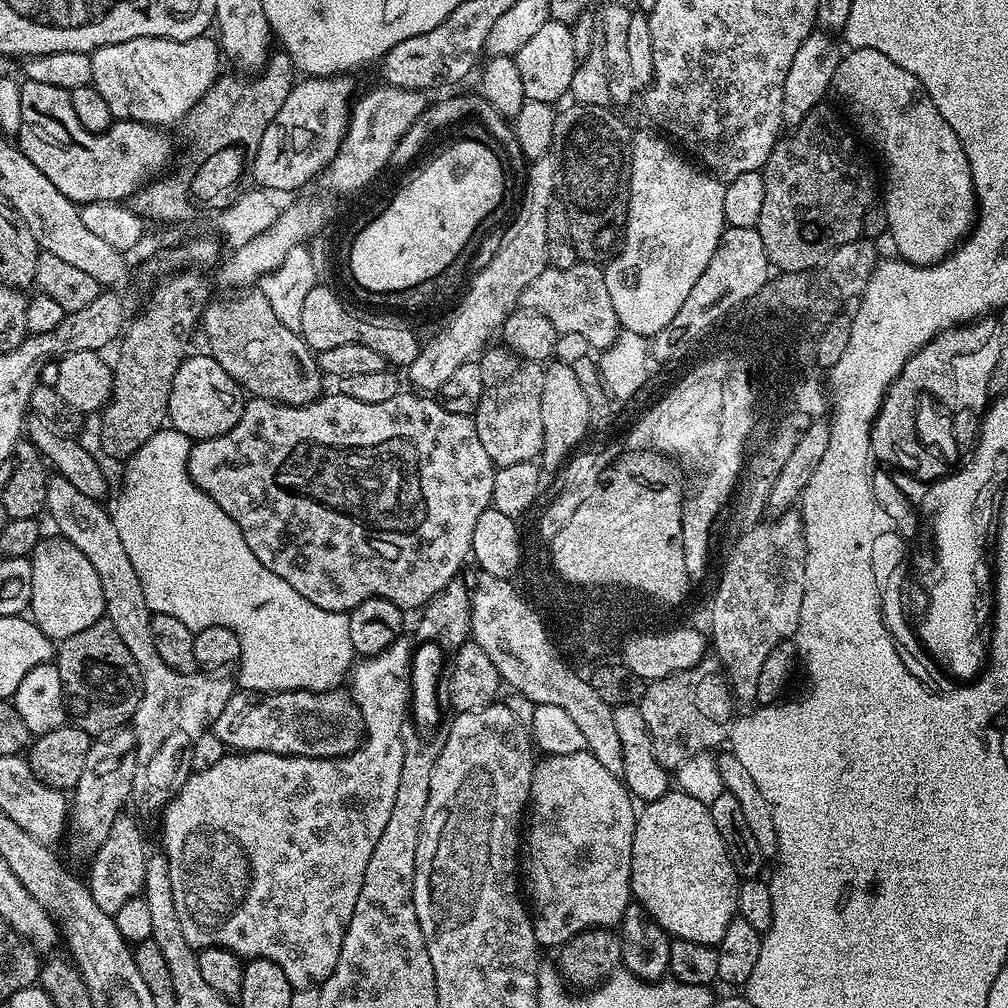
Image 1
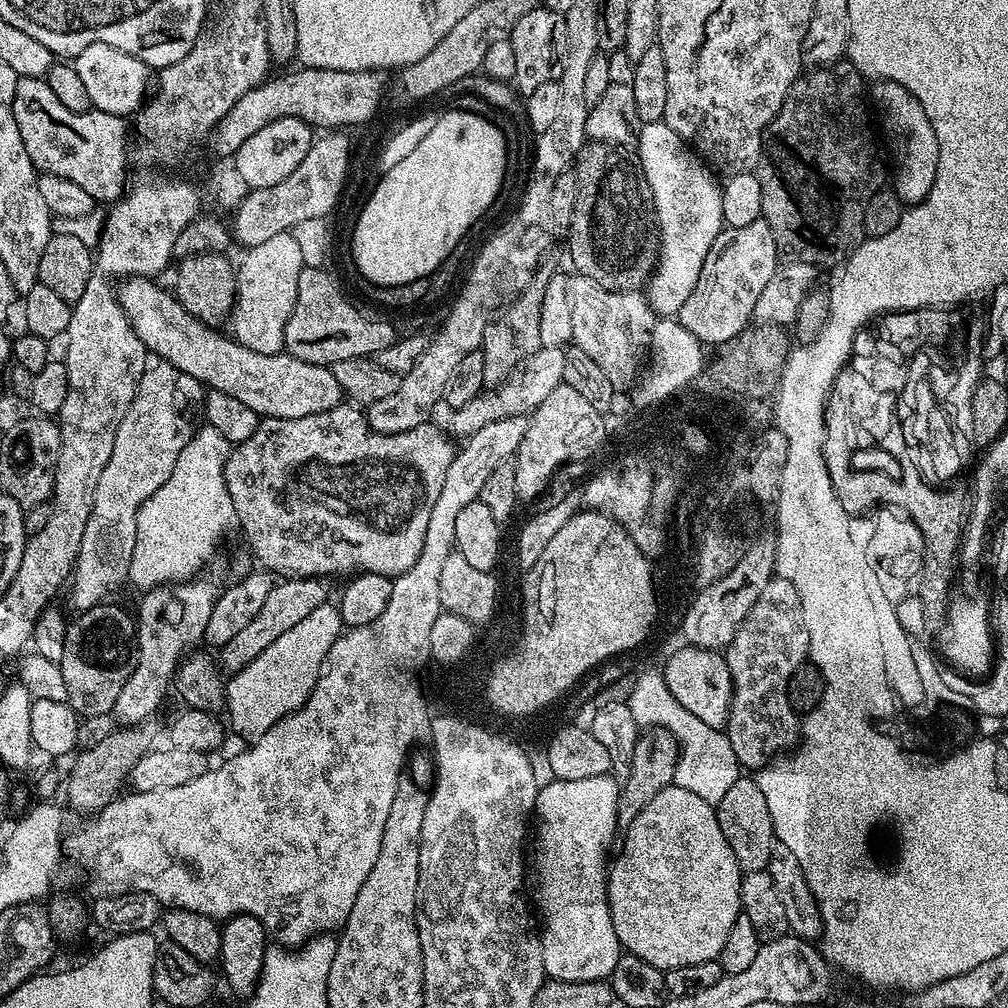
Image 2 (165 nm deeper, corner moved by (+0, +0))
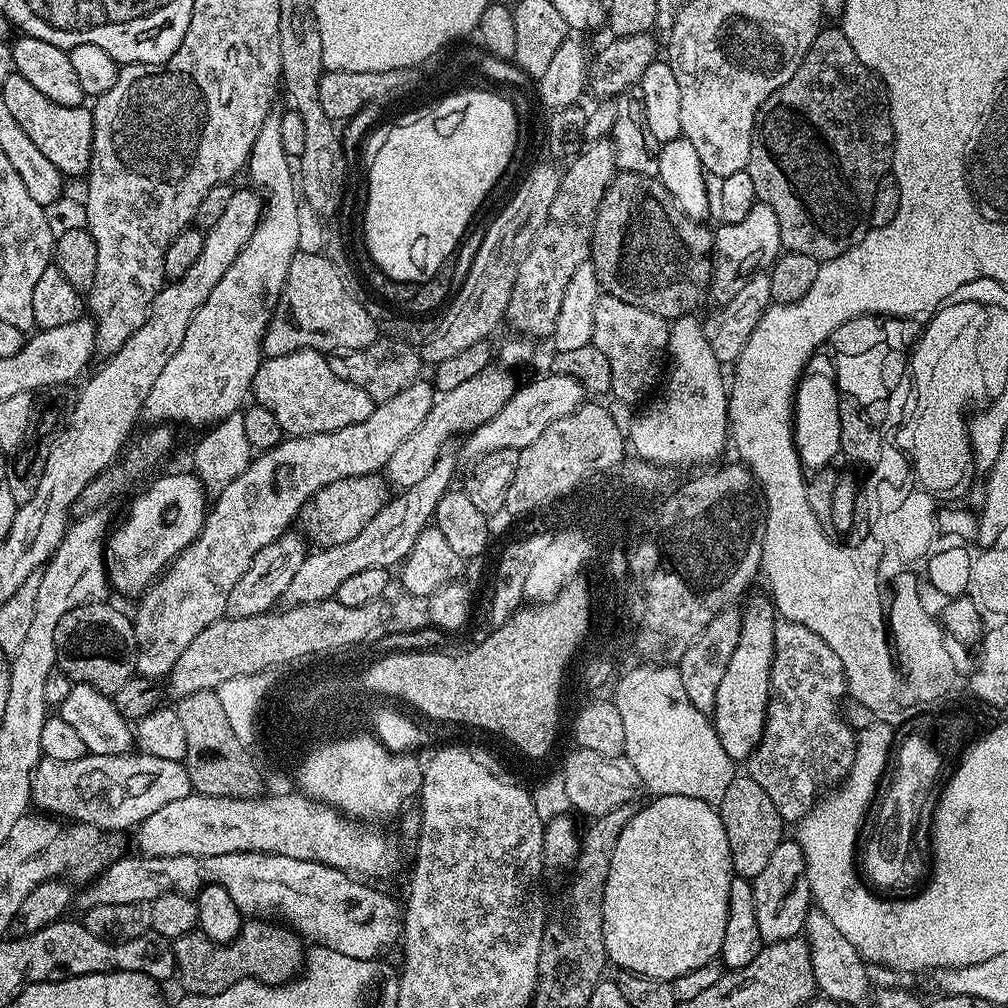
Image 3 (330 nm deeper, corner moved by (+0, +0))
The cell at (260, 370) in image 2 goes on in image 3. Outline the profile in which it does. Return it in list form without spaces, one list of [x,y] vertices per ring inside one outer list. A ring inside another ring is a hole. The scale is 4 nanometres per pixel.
[[[309,348],[291,352],[285,356],[267,357],[258,366],[254,400],[266,410],[270,410],[270,414],[274,414],[274,418],[278,418],[281,433],[288,436],[313,436],[323,432],[342,430],[342,426],[354,426],[354,422],[362,422],[366,418],[370,418],[374,407],[374,402],[370,398],[370,394],[366,394],[366,390],[358,390],[358,386],[346,382],[346,378],[338,378],[338,374],[334,374],[334,370],[330,370],[328,356]]]

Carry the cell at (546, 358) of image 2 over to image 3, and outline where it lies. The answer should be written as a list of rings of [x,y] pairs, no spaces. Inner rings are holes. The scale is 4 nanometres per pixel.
[[[489,366],[485,372],[470,378],[470,382],[462,382],[462,386],[457,386],[455,390],[442,392],[437,395],[436,400],[430,406],[430,414],[422,418],[422,423],[418,425],[418,430],[394,450],[394,454],[388,460],[386,469],[387,479],[391,487],[396,490],[403,490],[414,486],[414,482],[422,482],[426,474],[430,474],[434,462],[438,462],[440,455],[449,447],[452,436],[467,434],[472,429],[477,428],[482,422],[494,418],[502,406],[516,393],[518,380],[515,380],[503,367]]]

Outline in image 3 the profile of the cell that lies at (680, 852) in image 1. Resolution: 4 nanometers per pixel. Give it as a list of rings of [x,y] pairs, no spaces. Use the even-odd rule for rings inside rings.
[[[683,794],[649,800],[645,808],[637,807],[614,845],[602,902],[602,934],[607,959],[611,963],[613,960],[617,969],[671,982],[686,974],[686,970],[698,970],[698,966],[706,966],[706,962],[719,957],[734,873],[726,826],[722,826],[722,818],[713,805]]]

